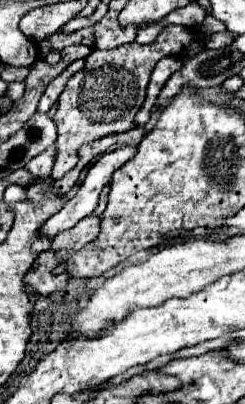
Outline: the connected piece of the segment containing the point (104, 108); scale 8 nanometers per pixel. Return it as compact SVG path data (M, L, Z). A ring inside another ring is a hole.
M165 26L155 42L151 44L123 44L115 50L93 50L85 58L83 70L73 74L59 96L57 114L53 122L57 124L57 158L51 178L63 178L77 164L77 150L81 144L93 142L107 134L119 134L133 128L133 118L139 112L149 76L155 64L165 56L177 56L195 40L195 32L185 26Z

